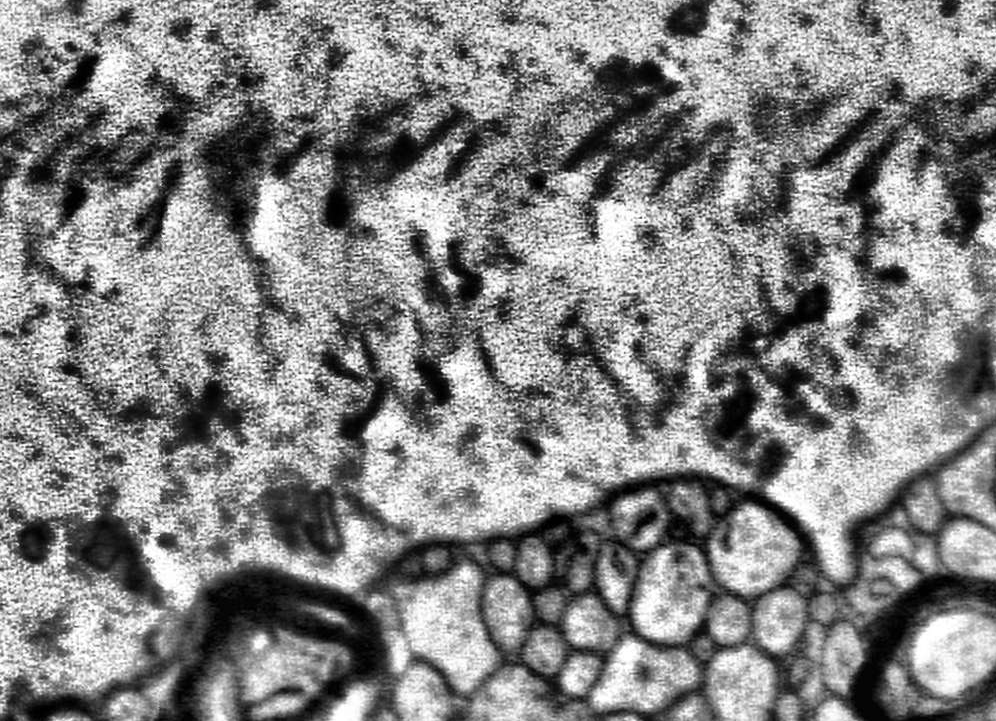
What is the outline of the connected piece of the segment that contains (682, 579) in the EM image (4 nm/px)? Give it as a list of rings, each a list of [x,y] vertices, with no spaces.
[[[664,544],[644,564],[640,580],[635,581],[630,617],[637,633],[656,646],[676,646],[688,632],[703,625],[710,603],[708,587],[713,587],[712,566],[708,554],[696,544]]]

